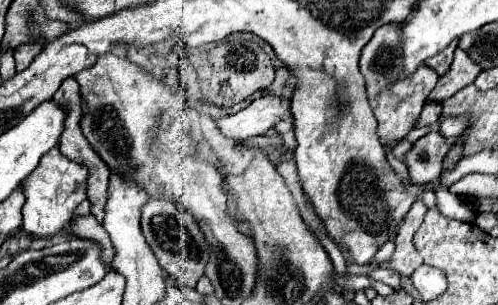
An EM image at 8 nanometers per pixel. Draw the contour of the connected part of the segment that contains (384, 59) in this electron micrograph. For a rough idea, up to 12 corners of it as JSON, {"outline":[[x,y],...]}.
{"outline":[[404,23],[376,29],[360,71],[386,149],[404,139],[438,79],[402,71]]}

